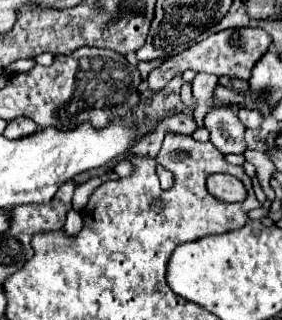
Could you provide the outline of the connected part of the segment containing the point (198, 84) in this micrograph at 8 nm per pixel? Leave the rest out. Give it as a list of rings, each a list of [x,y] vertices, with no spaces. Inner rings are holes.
[[[198,73],[196,79],[192,81],[192,91],[196,99],[196,109],[194,109],[194,121],[196,127],[204,127],[204,117],[212,109],[212,91],[218,83],[218,77],[208,75],[208,73]]]

